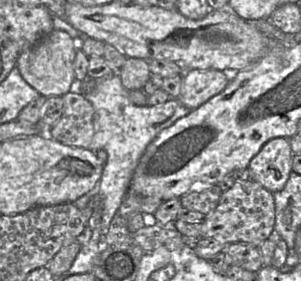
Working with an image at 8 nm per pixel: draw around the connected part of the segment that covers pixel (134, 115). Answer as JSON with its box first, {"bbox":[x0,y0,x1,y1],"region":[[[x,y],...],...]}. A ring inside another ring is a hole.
{"bbox":[73,73,191,253],"region":[[[118,73],[89,80],[89,82],[77,86],[78,91],[81,89],[95,111],[95,132],[89,150],[95,152],[102,149],[107,153],[107,159],[104,162],[98,185],[73,203],[77,208],[84,209],[92,197],[97,196],[97,205],[101,212],[99,251],[102,253],[106,249],[104,235],[107,234],[111,220],[129,190],[134,170],[146,147],[160,131],[171,126],[179,118],[186,116],[191,109],[184,106],[177,98],[171,97],[166,102],[154,106],[135,105],[130,101],[129,91],[123,86]]]}

